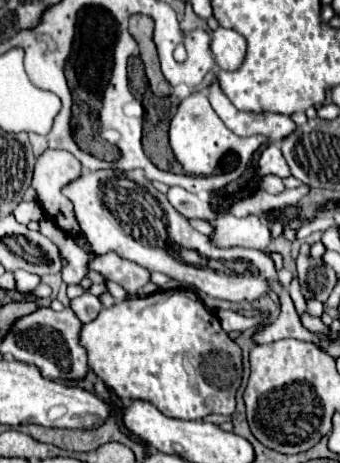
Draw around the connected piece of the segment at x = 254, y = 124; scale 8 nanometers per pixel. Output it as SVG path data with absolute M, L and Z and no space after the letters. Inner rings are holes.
M219 83L209 87L209 99L223 123L241 137L265 135L269 141L279 143L297 129L297 125L287 115L247 115L245 111L235 109L223 91L219 91Z

